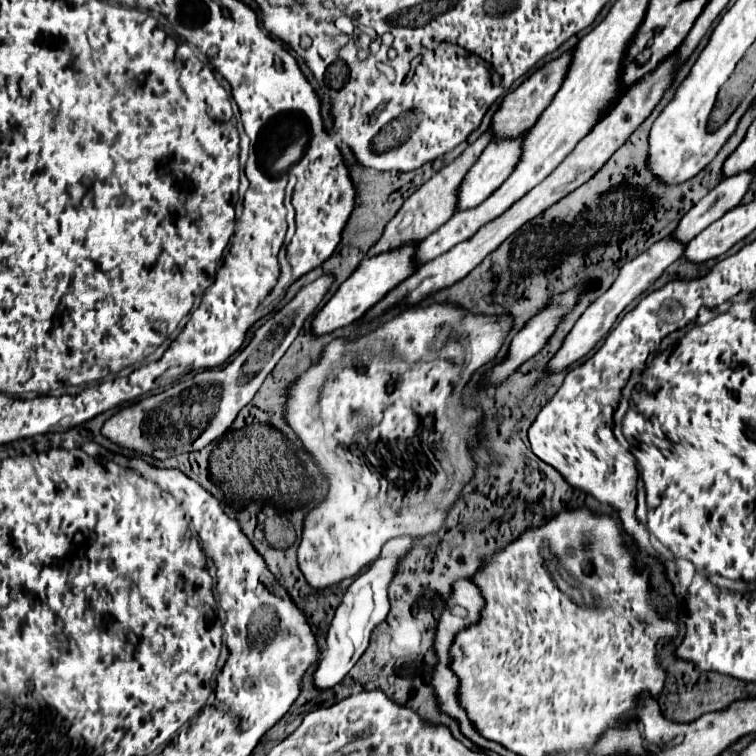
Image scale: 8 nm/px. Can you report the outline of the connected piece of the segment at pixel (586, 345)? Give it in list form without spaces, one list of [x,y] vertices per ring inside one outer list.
[[[665,238],[665,240],[657,242],[657,244],[653,244],[653,246],[651,246],[649,250],[645,250],[643,254],[639,254],[635,260],[627,262],[627,264],[621,268],[619,278],[613,282],[613,286],[611,286],[601,298],[597,298],[597,300],[583,312],[583,316],[575,322],[573,330],[565,336],[563,346],[559,348],[559,352],[555,354],[555,358],[549,360],[549,364],[545,366],[547,374],[565,372],[571,364],[575,364],[575,362],[579,362],[583,356],[587,356],[587,354],[595,348],[595,344],[611,330],[611,326],[615,324],[617,316],[619,316],[639,294],[643,294],[643,292],[663,274],[663,270],[665,270],[669,264],[673,264],[677,258],[681,258],[681,256],[683,256],[683,250],[685,250],[685,246],[683,246],[681,242],[677,242],[677,240],[673,240],[673,238]]]

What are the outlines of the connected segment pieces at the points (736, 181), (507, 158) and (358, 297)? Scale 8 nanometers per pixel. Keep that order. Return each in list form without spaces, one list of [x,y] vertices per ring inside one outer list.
[[[753,170],[741,172],[735,178],[725,178],[723,182],[719,182],[705,198],[701,198],[701,202],[693,206],[693,210],[689,210],[681,218],[673,236],[681,238],[681,242],[685,244],[691,242],[709,224],[719,220],[729,208],[735,208],[741,202],[751,180],[753,180]]]
[[[523,136],[507,142],[493,142],[483,150],[481,158],[477,158],[477,162],[469,168],[469,174],[465,174],[465,182],[461,182],[457,210],[479,206],[505,182],[519,160],[521,142]]]
[[[403,246],[385,254],[379,254],[375,258],[365,258],[361,262],[361,266],[349,276],[349,280],[345,280],[339,290],[335,292],[335,296],[315,314],[311,328],[317,336],[323,334],[331,334],[337,328],[343,328],[351,322],[355,322],[357,318],[361,318],[371,306],[375,306],[389,290],[393,290],[399,282],[403,282],[405,278],[409,278],[415,272],[415,264],[413,264],[413,252],[415,246]]]

